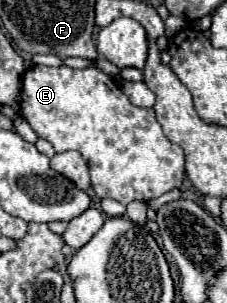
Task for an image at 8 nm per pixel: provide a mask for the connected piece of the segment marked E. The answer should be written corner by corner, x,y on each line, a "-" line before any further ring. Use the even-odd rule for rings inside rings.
35,65
25,71
21,91
23,95
21,95
19,113
27,119
27,123
33,127
33,131
41,139
47,139
55,147
57,153
73,149
83,155
83,159
89,165
91,187
99,199
109,197
127,205
131,201
151,201
171,189
181,189
185,179
183,149
171,143
163,135
153,109
135,107
123,95
119,85
103,71
95,67
71,69
67,65
61,65
61,67

